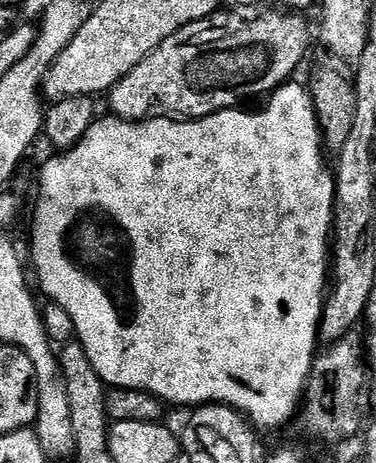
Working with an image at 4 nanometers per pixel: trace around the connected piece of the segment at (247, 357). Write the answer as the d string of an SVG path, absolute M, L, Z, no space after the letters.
M290 82L281 85L276 92L268 97L269 105L262 112L245 112L241 108L229 108L225 112L216 112L210 116L202 116L200 120L187 120L184 118L170 118L167 116L154 116L148 120L118 120L116 118L98 118L83 134L83 138L75 147L53 154L49 161L41 168L41 189L37 192L37 209L33 212L33 264L37 267L37 276L41 279L41 288L46 292L48 299L67 310L74 323L76 339L87 350L87 358L91 358L91 366L104 380L109 388L130 388L143 390L156 396L166 405L193 404L204 406L206 404L227 404L240 412L250 424L261 428L281 428L293 415L298 415L299 405L303 400L305 385L309 382L309 371L313 369L315 353L319 345L319 329L321 327L321 311L325 309L327 299L327 273L331 268L331 233L333 231L333 181L332 171L325 172L321 165L321 152L323 141L321 127L317 125L317 115L313 109L312 95L304 83Z

